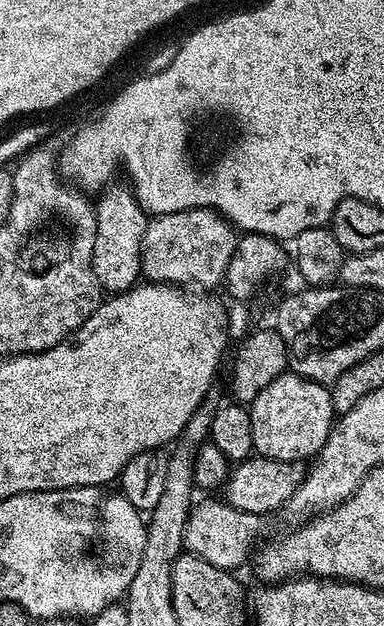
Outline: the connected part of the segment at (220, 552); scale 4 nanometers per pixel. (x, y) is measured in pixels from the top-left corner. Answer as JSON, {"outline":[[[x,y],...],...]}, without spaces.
{"outline":[[[221,499],[202,503],[199,501],[189,511],[187,524],[184,526],[183,547],[215,567],[236,570],[240,564],[247,563],[255,547],[254,542],[262,530],[262,522],[264,520],[261,515],[242,513]]]}

